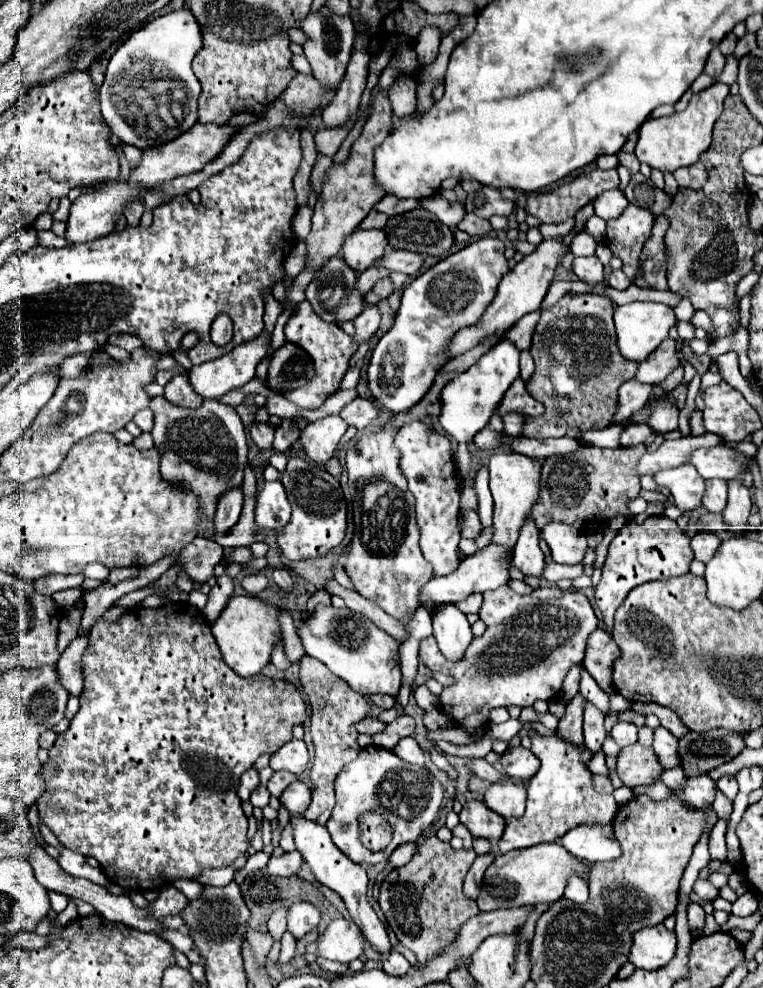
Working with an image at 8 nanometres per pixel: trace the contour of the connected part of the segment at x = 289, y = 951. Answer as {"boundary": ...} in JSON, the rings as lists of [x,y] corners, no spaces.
{"boundary":[[[284,932],[284,936],[282,936],[282,952],[280,952],[278,964],[288,962],[294,956],[294,950],[296,950],[296,938],[290,936],[290,932]]]}

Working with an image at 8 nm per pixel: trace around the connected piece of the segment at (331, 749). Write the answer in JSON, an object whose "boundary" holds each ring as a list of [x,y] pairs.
{"boundary":[[[304,656],[300,660],[300,682],[302,682],[302,688],[308,694],[310,706],[312,706],[310,736],[312,736],[314,750],[316,750],[314,766],[310,772],[310,780],[314,784],[314,794],[312,794],[312,802],[310,802],[308,810],[304,812],[304,816],[318,824],[326,824],[336,802],[334,790],[336,776],[342,770],[344,762],[352,762],[360,752],[360,746],[356,742],[358,732],[354,730],[354,724],[370,714],[370,702],[362,694],[354,692],[350,688],[350,684],[346,684],[342,678],[334,676],[320,660],[314,660],[310,656]]]}

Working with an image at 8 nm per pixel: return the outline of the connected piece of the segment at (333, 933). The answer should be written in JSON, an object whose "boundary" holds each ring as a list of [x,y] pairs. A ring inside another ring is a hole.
{"boundary":[[[346,918],[332,920],[328,928],[318,938],[318,954],[308,954],[308,962],[316,962],[316,958],[326,958],[334,962],[348,964],[362,954],[362,934],[360,928]]]}

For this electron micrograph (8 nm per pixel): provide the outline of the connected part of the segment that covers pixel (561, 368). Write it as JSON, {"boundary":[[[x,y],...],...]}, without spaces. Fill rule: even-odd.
{"boundary":[[[574,292],[564,294],[552,308],[540,310],[540,322],[530,348],[536,372],[526,382],[526,390],[544,404],[546,412],[542,418],[566,422],[582,432],[606,428],[612,422],[618,388],[634,378],[638,368],[636,362],[624,360],[616,348],[612,312],[614,306],[606,296]]]}

